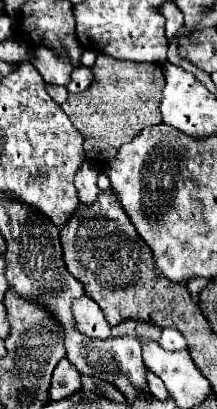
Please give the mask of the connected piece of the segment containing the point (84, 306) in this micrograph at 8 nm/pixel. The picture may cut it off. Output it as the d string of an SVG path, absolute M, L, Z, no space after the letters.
M88 296L78 298L72 306L72 312L74 312L76 326L82 334L100 340L106 340L110 336L110 324L106 322L100 306L92 298Z

